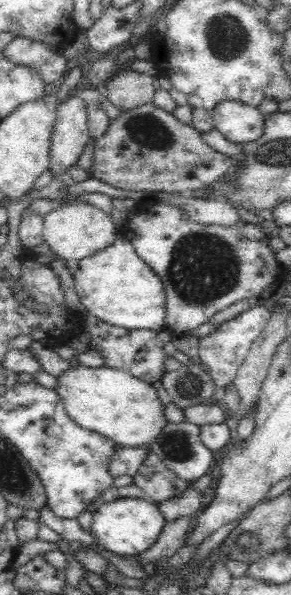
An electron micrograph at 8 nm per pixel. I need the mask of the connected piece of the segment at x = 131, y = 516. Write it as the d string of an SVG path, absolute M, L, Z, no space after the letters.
M122 497L111 499L109 502L100 503L99 509L92 514L93 523L90 530L97 544L109 552L124 556L137 555L155 544L167 522L165 517L161 515L157 503L147 498Z

